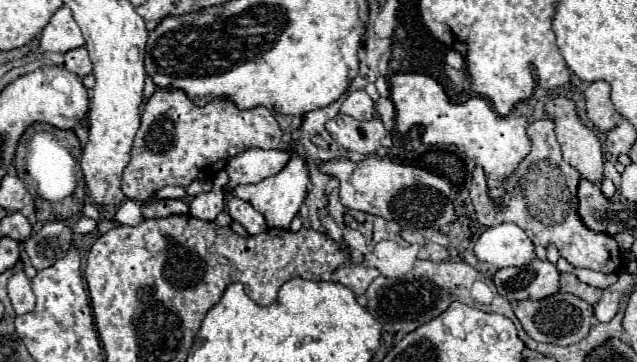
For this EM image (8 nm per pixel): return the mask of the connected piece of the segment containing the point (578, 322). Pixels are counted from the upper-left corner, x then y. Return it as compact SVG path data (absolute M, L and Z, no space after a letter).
M555 293L541 301L517 301L513 311L529 337L553 345L573 345L581 341L589 333L593 321L593 307L571 293Z

